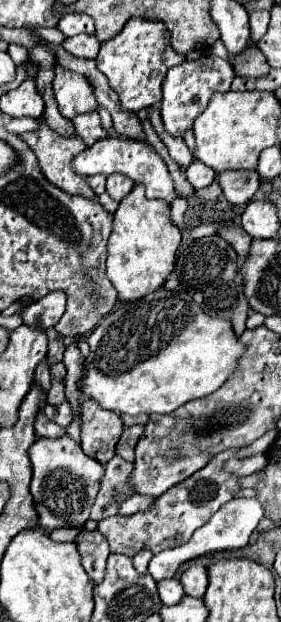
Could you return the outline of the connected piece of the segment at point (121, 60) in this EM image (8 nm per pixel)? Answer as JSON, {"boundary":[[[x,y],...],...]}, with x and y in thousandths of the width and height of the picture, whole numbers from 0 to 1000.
{"boundary":[[[463,29],[434,51],[356,74],[342,106],[384,125],[391,141],[427,154],[427,170],[463,180],[534,174],[577,158],[577,132],[598,109],[655,100],[655,90],[626,87],[605,74],[605,51],[584,35],[541,35],[520,29]]]}

